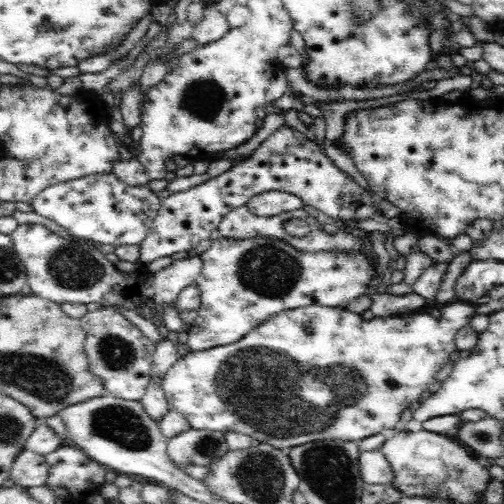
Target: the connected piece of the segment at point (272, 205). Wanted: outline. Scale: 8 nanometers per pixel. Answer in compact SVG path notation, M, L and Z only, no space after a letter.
M270 191L253 196L246 204L254 216L279 216L284 212L302 209L303 202L287 192Z

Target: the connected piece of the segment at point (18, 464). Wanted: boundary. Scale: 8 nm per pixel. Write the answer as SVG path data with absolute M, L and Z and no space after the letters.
M24 448L13 458L8 471L9 479L17 486L23 488L44 486L48 476L48 465L45 455Z

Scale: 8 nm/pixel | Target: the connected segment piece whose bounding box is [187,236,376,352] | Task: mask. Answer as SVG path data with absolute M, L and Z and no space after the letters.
M258 236L248 240L220 237L213 241L206 252L198 256L202 261L202 272L198 274L194 284L200 293L201 304L197 310L196 325L188 332L189 352L236 343L265 320L280 312L310 306L346 309L352 300L368 292L368 284L376 275L376 266L370 266L362 252L358 255L302 254L294 251L289 244Z

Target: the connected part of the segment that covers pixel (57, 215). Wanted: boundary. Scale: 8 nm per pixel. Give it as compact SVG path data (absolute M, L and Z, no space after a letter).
M108 172L50 186L32 197L29 204L34 214L56 222L74 239L84 240L89 246L108 244L116 248L139 246L158 214L161 202L146 187L126 186Z

